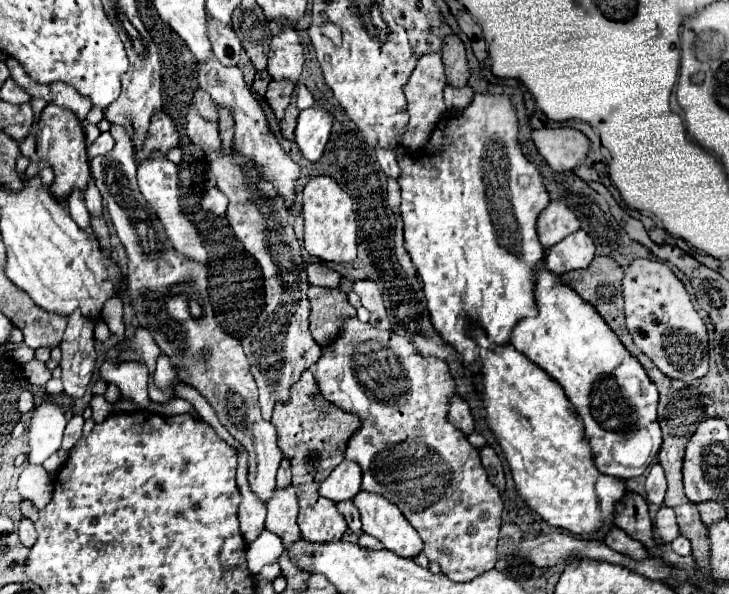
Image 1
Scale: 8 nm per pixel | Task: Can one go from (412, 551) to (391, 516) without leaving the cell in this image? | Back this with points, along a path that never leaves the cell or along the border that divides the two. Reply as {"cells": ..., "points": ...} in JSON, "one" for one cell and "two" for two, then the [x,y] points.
{"cells":"one","points":[[408,532]]}

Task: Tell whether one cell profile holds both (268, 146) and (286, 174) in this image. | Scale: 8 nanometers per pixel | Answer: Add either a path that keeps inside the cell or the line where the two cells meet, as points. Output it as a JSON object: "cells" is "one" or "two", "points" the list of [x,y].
{"cells":"one","points":[[280,160]]}

